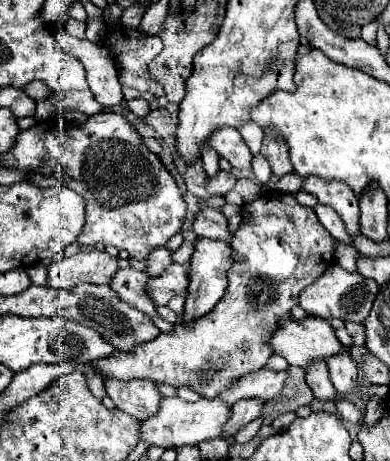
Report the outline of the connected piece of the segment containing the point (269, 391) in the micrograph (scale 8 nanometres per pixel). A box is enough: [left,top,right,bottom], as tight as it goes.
[219,368,289,404]

